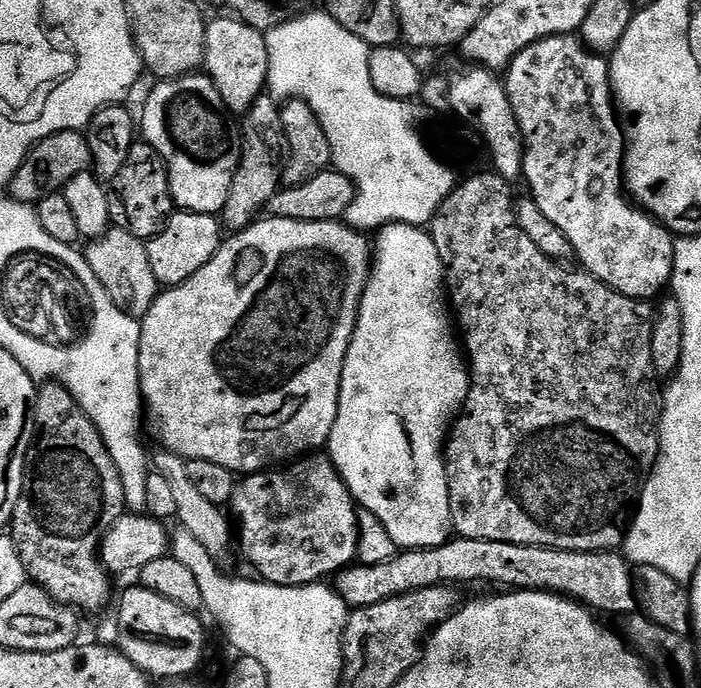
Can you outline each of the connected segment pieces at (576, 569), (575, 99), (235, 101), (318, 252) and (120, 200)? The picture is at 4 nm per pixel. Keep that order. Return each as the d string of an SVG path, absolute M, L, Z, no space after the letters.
M449 538L437 548L409 548L397 551L384 562L377 565L366 565L359 562L340 569L334 576L334 589L348 605L349 609L369 608L378 602L386 602L395 596L417 592L423 588L457 586L462 582L494 582L501 587L514 590L539 590L565 595L591 610L605 614L622 614L628 616L637 611L634 576L627 559L617 551L584 552L566 551L564 548L544 548L522 546L516 543L494 542L493 540Z
M579 35L547 36L530 46L526 46L526 50L519 52L508 65L506 75L508 77L504 76L502 81L508 92L510 106L513 107L514 118L517 119L520 138L523 140L524 173L522 180L523 183L528 183L528 188L532 191L529 192L530 198L534 202L538 202L538 210L542 210L542 214L546 214L546 218L550 218L550 222L554 222L554 226L558 226L558 230L562 230L562 234L566 234L566 238L570 238L570 246L575 259L581 260L579 263L582 265L583 271L588 272L594 278L598 278L606 286L618 290L618 294L626 294L626 298L655 301L661 295L659 292L663 288L665 291L672 283L676 240L665 224L660 223L655 216L633 203L626 191L624 183L624 153L626 151L624 129L618 119L618 109L612 94L612 69L609 61L603 55L592 52Z
M220 14L217 20L209 19L207 26L203 71L212 79L214 86L218 86L218 94L222 94L222 102L226 102L229 113L243 114L249 112L257 98L265 95L266 92L268 67L270 66L267 35L231 14Z
M281 216L257 219L256 223L241 232L229 235L220 248L186 282L173 288L165 287L157 296L154 306L142 318L140 329L140 395L146 412L156 423L156 432L167 451L183 456L185 461L205 460L218 462L226 470L237 474L251 474L295 461L305 454L315 453L328 443L338 418L340 379L346 362L346 350L358 322L364 287L368 284L374 248L365 233L359 232L340 220L291 220Z
M143 142L133 144L126 158L126 166L110 181L108 194L112 224L134 234L134 238L149 241L164 229L174 211L172 191L168 181L168 168L164 160L150 145Z

